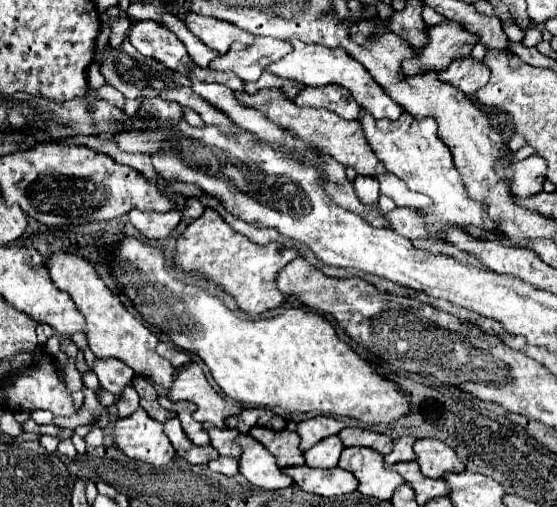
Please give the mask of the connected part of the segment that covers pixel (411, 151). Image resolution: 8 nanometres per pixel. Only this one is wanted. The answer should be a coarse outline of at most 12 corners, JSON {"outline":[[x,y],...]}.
{"outline":[[432,118],[360,124],[386,170],[430,196],[418,212],[442,236],[500,232],[466,192]]}

